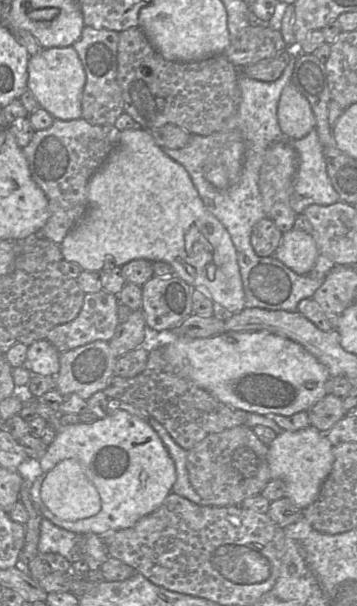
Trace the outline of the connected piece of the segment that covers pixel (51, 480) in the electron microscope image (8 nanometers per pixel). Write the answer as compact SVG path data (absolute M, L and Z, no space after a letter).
M21 390L20 392L24 396L24 405L27 405L37 413L38 416L44 418L48 424L51 424L54 427L56 432L54 440L47 446L45 454L39 459L41 474L32 483L30 489L30 498L33 502L33 506L42 517L49 519L56 526L76 534L85 535L87 533L95 533L97 535L102 535L132 527L142 517L155 511L162 504L164 499L172 492L172 487L176 481L175 463L158 434L144 420L125 410L117 410L92 423L62 425L58 418L58 409L53 410L50 406L45 404L42 400L42 396L28 396L24 390Z

